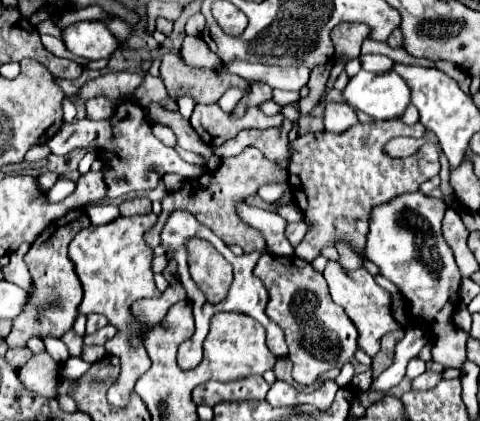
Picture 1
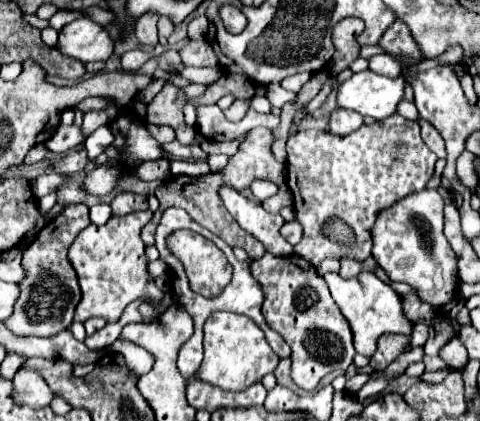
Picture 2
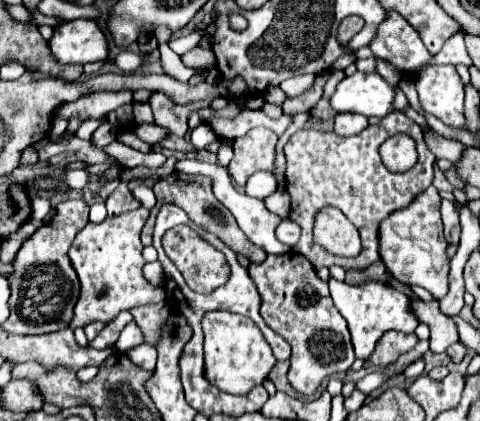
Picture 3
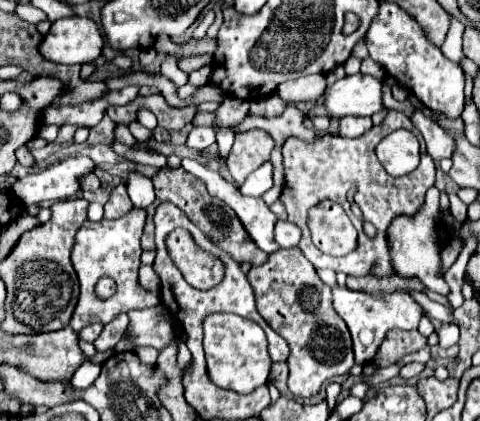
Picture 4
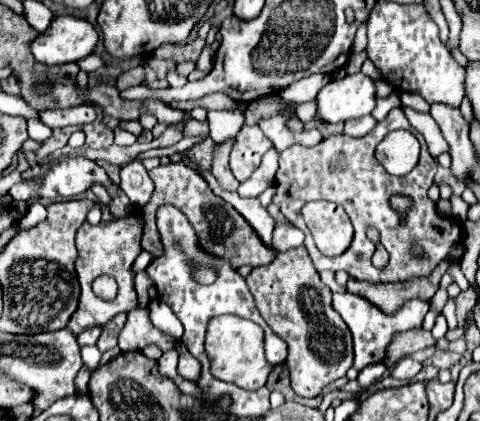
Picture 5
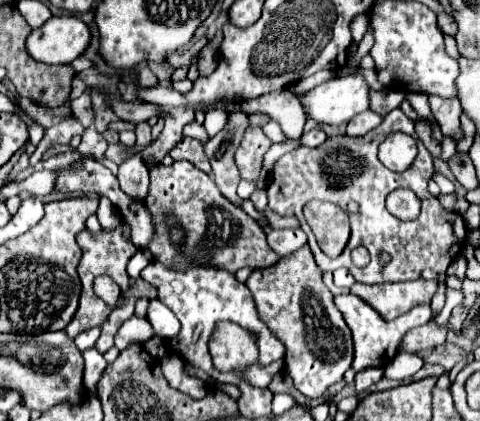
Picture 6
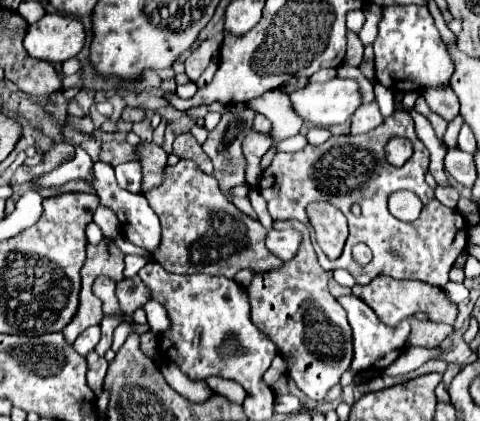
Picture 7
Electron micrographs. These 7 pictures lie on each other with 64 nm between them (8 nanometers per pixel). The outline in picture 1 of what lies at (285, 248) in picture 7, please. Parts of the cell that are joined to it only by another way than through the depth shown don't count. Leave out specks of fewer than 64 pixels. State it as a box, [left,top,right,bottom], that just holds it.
[286,222,306,246]

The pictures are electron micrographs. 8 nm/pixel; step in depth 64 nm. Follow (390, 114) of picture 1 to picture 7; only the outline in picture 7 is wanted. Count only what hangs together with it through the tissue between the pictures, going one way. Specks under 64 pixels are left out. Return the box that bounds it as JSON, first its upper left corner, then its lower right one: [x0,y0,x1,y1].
[288,78,362,128]

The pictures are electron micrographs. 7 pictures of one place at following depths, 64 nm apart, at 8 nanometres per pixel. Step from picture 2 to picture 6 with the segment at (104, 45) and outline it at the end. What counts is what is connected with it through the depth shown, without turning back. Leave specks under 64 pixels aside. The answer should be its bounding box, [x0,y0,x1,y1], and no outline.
[26,16,90,64]

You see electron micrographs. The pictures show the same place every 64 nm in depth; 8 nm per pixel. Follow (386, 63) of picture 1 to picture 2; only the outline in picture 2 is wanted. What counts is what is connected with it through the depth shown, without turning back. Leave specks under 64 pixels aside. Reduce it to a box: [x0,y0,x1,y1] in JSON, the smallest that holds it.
[370,54,402,78]

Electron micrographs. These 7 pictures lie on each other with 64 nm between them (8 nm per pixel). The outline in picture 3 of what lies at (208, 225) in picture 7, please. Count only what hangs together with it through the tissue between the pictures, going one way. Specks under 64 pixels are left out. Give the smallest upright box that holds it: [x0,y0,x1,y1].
[142,172,268,264]

